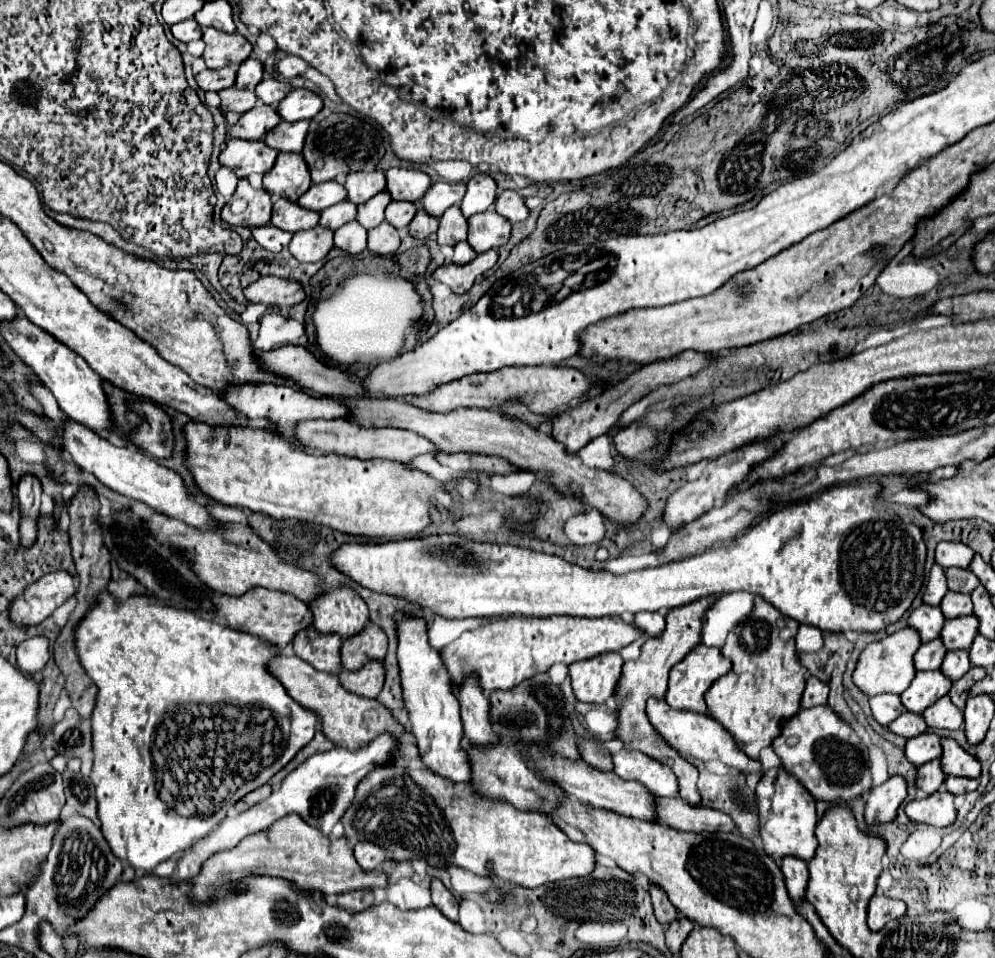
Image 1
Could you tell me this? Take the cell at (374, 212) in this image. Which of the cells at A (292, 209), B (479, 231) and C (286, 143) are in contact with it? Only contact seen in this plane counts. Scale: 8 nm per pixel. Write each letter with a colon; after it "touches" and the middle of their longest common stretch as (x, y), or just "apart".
A: apart
B: apart
C: apart

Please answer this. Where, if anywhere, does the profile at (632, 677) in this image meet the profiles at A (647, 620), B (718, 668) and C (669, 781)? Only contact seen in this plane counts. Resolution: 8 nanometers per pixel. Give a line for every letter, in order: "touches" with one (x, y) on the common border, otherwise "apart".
A: touches (665, 624)
B: touches (676, 664)
C: touches (658, 761)

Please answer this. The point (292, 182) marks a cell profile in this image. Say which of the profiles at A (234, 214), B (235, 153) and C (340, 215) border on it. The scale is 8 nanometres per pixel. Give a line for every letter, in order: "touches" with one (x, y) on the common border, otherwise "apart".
A: touches (267, 192)
B: touches (273, 163)
C: apart

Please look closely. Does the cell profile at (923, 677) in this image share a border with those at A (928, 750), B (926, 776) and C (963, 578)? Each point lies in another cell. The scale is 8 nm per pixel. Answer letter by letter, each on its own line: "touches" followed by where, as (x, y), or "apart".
A: apart
B: apart
C: apart

